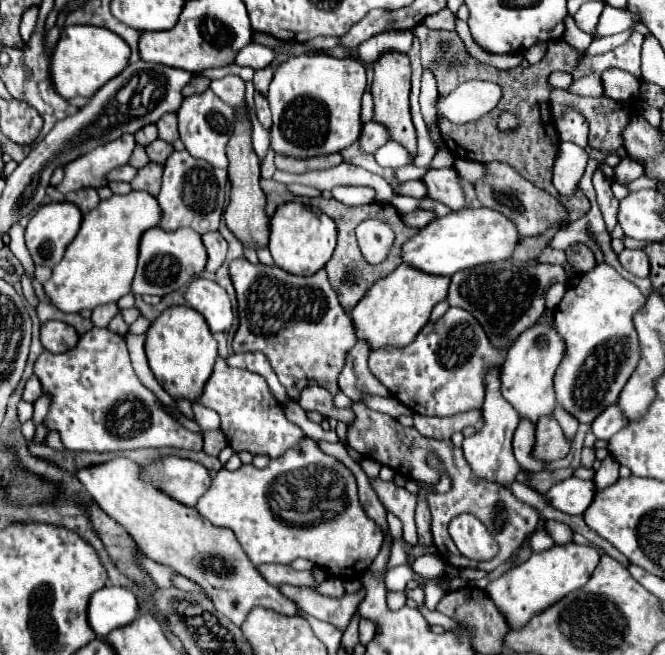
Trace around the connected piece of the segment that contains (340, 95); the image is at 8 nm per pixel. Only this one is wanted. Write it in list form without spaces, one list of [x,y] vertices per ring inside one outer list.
[[[299,55],[281,63],[267,91],[273,111],[273,125],[269,129],[271,149],[277,155],[309,159],[351,147],[361,135],[359,111],[365,83],[365,67],[355,59]]]

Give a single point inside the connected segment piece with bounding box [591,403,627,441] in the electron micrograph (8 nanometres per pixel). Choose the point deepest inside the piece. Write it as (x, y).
(610, 421)

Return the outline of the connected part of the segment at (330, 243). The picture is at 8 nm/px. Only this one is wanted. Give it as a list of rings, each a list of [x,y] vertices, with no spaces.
[[[299,201],[285,203],[271,217],[271,235],[269,235],[269,251],[275,259],[275,265],[293,273],[293,275],[313,275],[323,269],[335,251],[337,231],[333,219],[329,219],[323,211],[307,207]]]

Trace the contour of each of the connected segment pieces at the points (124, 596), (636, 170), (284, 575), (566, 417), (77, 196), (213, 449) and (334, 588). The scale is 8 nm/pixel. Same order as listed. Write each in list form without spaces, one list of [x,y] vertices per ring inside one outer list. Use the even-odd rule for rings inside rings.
[[[105,585],[103,589],[91,595],[87,619],[95,635],[101,637],[125,623],[131,623],[137,617],[137,613],[139,603],[131,589]]]
[[[621,159],[617,167],[613,167],[619,183],[631,183],[641,177],[641,165],[629,165],[629,159]]]
[[[269,563],[269,565],[261,565],[259,573],[271,583],[271,585],[281,585],[281,583],[289,583],[289,585],[301,585],[301,587],[315,587],[315,581],[311,577],[311,571],[295,571],[289,565],[277,565],[277,563]]]
[[[555,407],[555,411],[553,411],[553,415],[555,415],[555,419],[559,421],[559,425],[561,425],[561,429],[565,431],[565,435],[569,437],[569,439],[573,439],[575,437],[575,433],[577,433],[577,427],[579,427],[579,421],[571,415],[571,413],[567,413],[563,407]]]
[[[81,189],[81,191],[77,191],[77,193],[69,193],[69,195],[65,195],[65,199],[71,201],[71,203],[75,203],[83,213],[91,211],[91,209],[99,203],[97,189]]]
[[[205,431],[205,447],[203,451],[207,455],[219,455],[219,451],[227,445],[227,439],[225,435],[221,435],[221,431]]]
[[[327,579],[325,583],[321,583],[319,587],[315,587],[315,591],[319,593],[319,595],[329,595],[329,597],[341,597],[343,595],[343,587],[341,587],[343,583],[339,581],[339,579]]]

